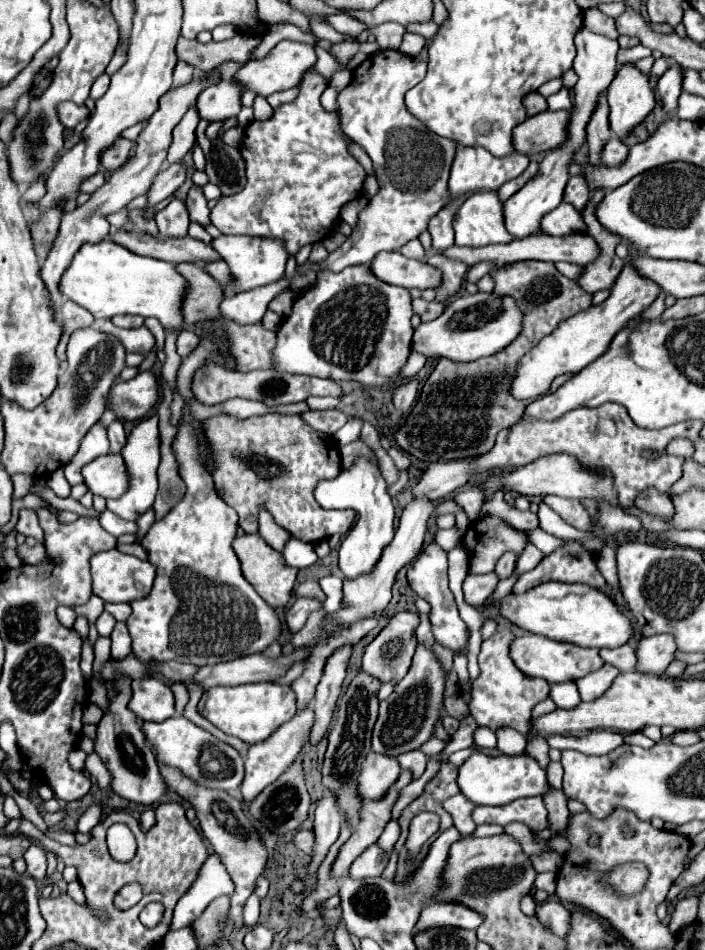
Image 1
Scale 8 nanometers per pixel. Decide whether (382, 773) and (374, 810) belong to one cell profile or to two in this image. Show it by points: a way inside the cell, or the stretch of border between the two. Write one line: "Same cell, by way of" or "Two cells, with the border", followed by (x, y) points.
Two cells, with the border (364, 801), (383, 799), (383, 797), (387, 795), (387, 791), (396, 783), (398, 776), (400, 776), (401, 774), (401, 769)

